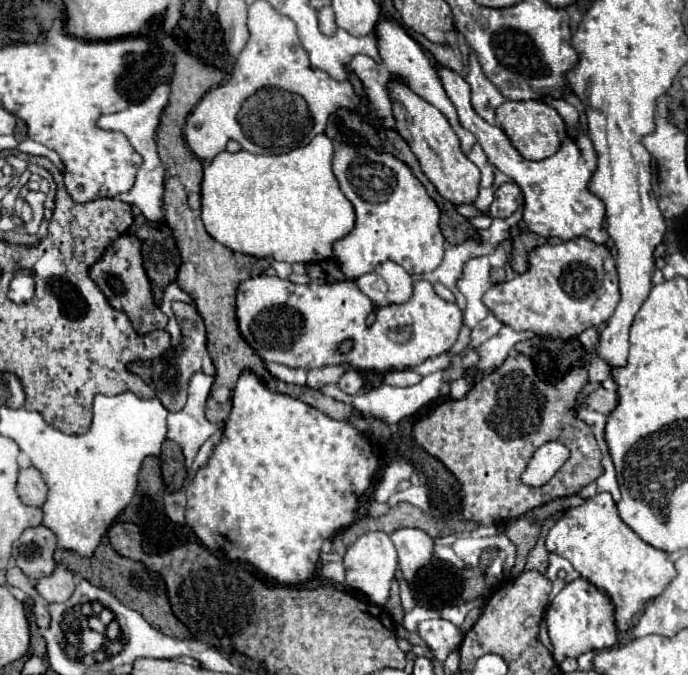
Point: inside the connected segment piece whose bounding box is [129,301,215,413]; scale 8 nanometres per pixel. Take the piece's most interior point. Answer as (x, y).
(169, 375)

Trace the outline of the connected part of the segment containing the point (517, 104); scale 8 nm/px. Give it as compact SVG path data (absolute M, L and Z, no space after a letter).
M505 101L503 105L499 105L499 109L495 109L495 113L513 147L529 161L541 161L555 155L563 139L567 137L565 121L553 107L545 105L543 101Z

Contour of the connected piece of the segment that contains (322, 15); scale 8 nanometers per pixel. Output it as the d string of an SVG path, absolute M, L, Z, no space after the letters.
M323 7L323 9L319 11L319 29L321 29L325 35L333 35L333 33L337 31L335 17L333 17L331 7Z

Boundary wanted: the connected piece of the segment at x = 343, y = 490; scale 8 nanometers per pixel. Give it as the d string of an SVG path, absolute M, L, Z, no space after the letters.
M241 373L235 389L233 389L233 409L231 415L225 423L225 433L221 443L215 447L209 465L199 469L199 473L195 475L195 479L191 481L189 489L187 489L187 507L185 507L185 519L187 525L195 531L195 535L201 539L203 545L207 545L209 549L223 549L227 557L231 559L241 559L247 561L251 565L255 565L257 569L261 569L265 575L273 577L277 583L283 585L299 585L305 583L313 571L315 565L319 561L321 555L321 543L325 539L329 539L331 535L335 535L337 531L349 527L349 523L353 521L353 515L359 507L359 499L365 493L371 475L377 471L377 465L380 464L380 457L373 448L375 443L369 439L365 439L349 421L335 421L327 415L323 415L321 411L317 411L315 407L309 407L303 401L297 401L293 397L287 395L279 395L279 393L271 393L261 381L259 377L255 377L255 373Z

